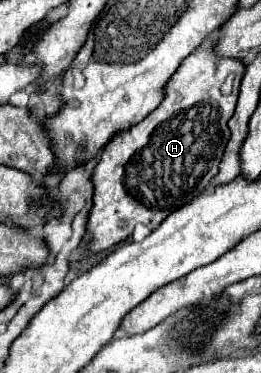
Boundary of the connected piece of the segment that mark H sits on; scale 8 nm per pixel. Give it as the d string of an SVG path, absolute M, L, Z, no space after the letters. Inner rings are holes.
M203 44L187 60L183 60L163 90L163 102L145 120L131 126L131 130L117 134L105 146L101 160L97 162L91 176L91 184L95 186L93 206L87 220L87 250L91 254L109 250L111 246L127 240L133 234L137 222L155 230L171 212L191 202L191 198L203 194L219 170L225 144L229 142L227 122L233 116L237 104L245 64L235 58L219 58L211 48L211 44Z

